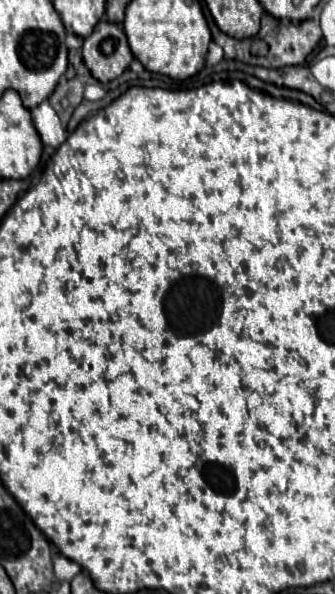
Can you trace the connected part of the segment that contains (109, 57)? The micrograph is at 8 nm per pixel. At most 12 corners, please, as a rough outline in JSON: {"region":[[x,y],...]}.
{"region":[[110,21],[84,39],[86,67],[100,83],[134,59],[124,31]]}

